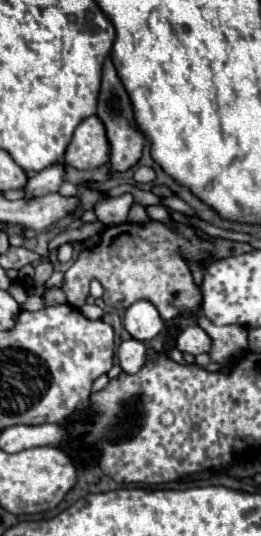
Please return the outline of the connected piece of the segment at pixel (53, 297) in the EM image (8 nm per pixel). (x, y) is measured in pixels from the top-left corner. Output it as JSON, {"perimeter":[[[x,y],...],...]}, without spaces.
{"perimeter":[[[51,289],[51,291],[45,291],[45,301],[47,301],[47,305],[65,305],[67,303],[67,297],[65,297],[65,293],[63,293],[63,289]]]}

